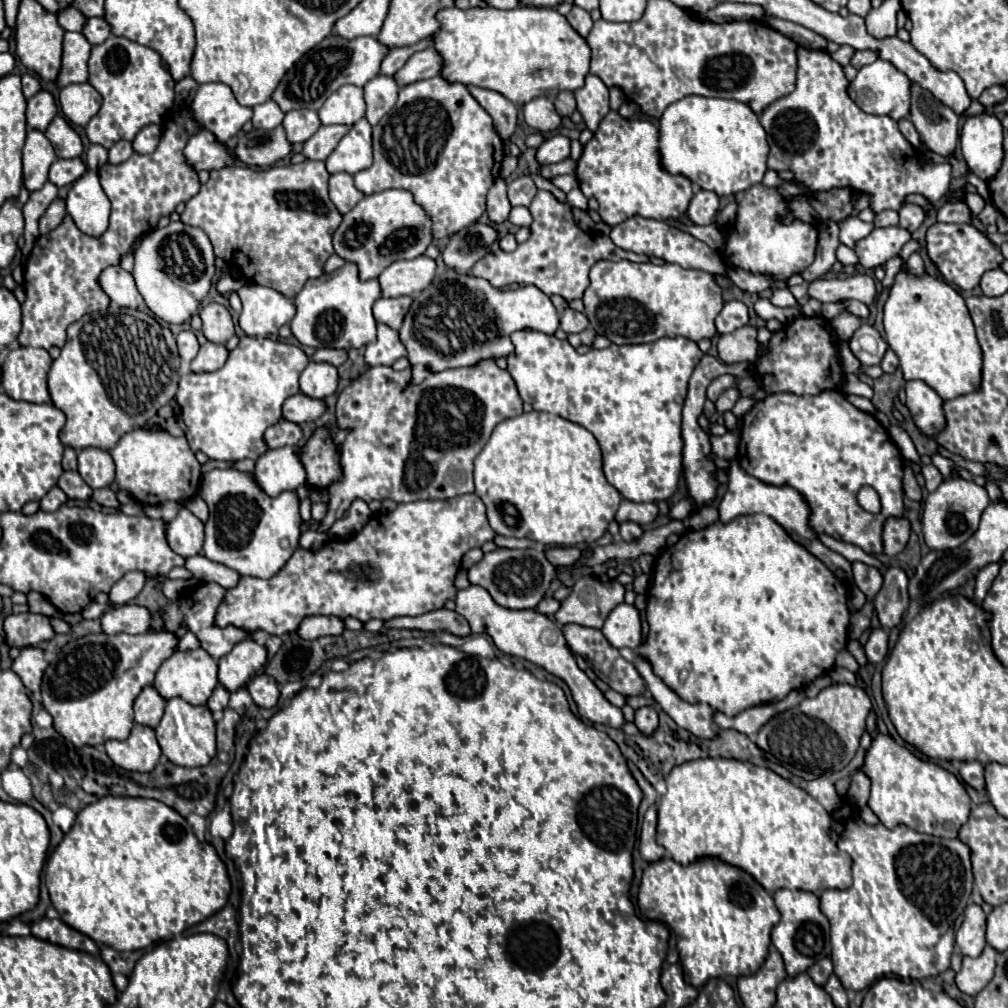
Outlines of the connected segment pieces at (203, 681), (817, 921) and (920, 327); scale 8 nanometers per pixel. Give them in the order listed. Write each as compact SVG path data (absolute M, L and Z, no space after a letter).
M202 648L186 650L186 652L174 652L170 658L166 658L162 662L162 666L160 666L158 674L156 674L156 680L154 680L154 688L166 700L182 698L192 706L200 706L200 704L206 704L206 700L210 698L212 690L218 684L216 670L218 670L216 660L208 652L204 652Z
M778 890L774 892L774 902L780 910L780 922L772 928L772 944L780 952L788 978L806 972L816 960L830 956L830 924L820 912L818 896L802 890Z
M906 270L898 272L894 286L890 290L890 296L884 304L884 330L886 330L888 346L896 352L900 360L900 368L904 372L906 382L922 380L932 390L936 390L942 400L952 400L956 396L964 396L980 388L982 352L976 338L976 330L964 298L950 284L940 282L930 274L924 274L922 278L918 278L908 274Z

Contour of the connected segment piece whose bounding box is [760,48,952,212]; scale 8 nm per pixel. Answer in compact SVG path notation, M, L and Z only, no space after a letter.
M798 48L798 82L794 92L772 102L762 114L760 124L768 134L770 154L768 168L782 172L790 170L794 182L810 192L826 192L832 188L852 188L870 196L870 210L900 210L908 194L922 194L930 202L938 202L946 194L952 180L950 164L920 164L918 152L898 130L898 124L890 116L870 116L860 110L848 96L848 80L842 66L830 58L824 50Z

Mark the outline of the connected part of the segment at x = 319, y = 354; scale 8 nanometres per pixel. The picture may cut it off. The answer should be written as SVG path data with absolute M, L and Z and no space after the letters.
M320 348L312 354L314 362L326 362L332 366L340 366L346 362L346 350L334 350L334 348Z

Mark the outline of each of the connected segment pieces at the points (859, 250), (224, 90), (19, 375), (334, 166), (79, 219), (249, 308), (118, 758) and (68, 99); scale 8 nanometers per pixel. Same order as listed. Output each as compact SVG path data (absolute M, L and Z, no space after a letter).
M900 226L874 228L866 238L856 242L854 252L864 268L874 268L894 258L908 240L910 232L904 232Z
M200 84L192 112L196 112L200 128L212 132L216 142L228 142L252 118L252 110L240 106L226 84Z
M14 346L2 362L2 388L14 400L50 402L46 376L52 358L44 348Z
M366 118L352 124L348 134L338 142L334 152L326 160L326 170L330 174L346 172L356 174L370 168L372 164L372 126Z
M86 172L72 184L66 206L80 232L88 236L102 236L106 232L110 200L102 190L96 172Z
M244 284L238 294L242 298L238 324L248 336L278 336L278 330L296 314L296 306L272 288Z
M134 724L128 740L108 740L104 748L116 766L130 772L152 772L160 758L160 746L154 730L142 724Z
M70 84L60 90L60 108L74 126L86 126L98 112L102 96L88 84Z

